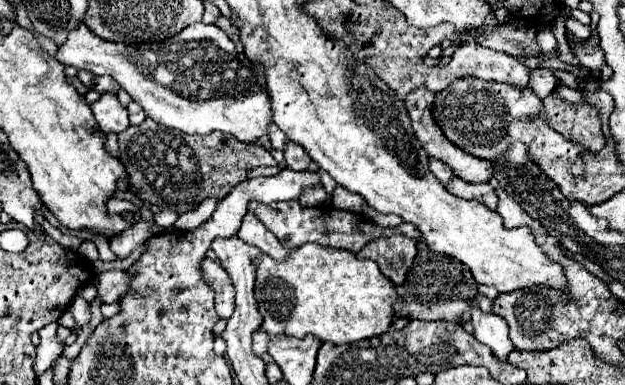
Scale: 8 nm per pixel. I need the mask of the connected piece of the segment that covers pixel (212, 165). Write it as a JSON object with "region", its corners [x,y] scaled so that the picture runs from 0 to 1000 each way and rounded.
{"region":[[[238,304],[226,325],[206,330],[187,356],[190,413],[216,481],[216,501],[242,532],[277,543],[286,558],[312,543],[331,512],[354,522],[379,475],[392,470],[402,439],[443,429],[437,403],[410,371],[390,371],[350,340],[328,353],[283,351]]]}

